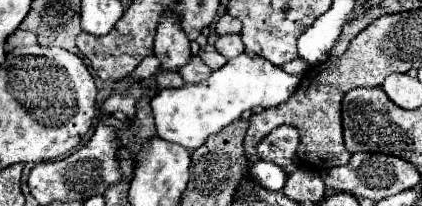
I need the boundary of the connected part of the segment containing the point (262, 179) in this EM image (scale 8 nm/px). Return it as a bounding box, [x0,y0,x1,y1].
[250,160,288,190]

